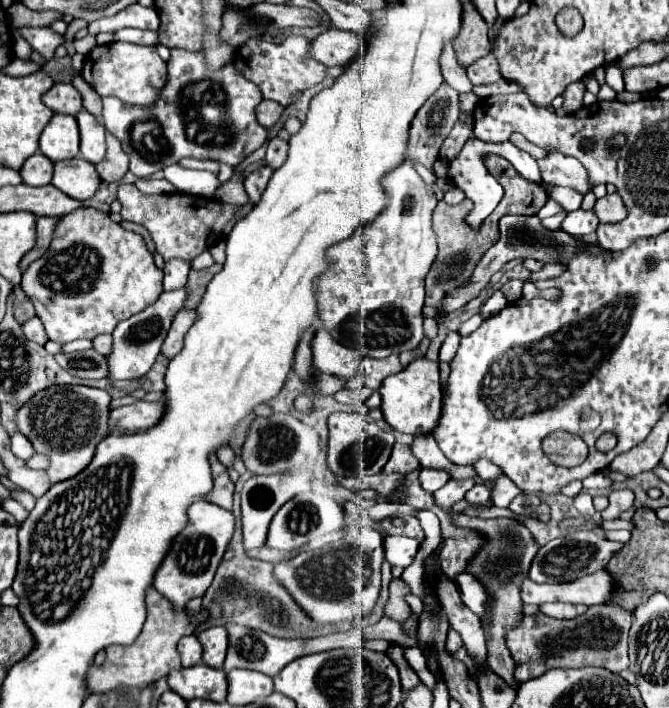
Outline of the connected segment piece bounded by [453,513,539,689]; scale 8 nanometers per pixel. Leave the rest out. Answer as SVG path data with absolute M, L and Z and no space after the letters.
M455 513L453 521L459 527L471 527L477 531L483 531L487 535L487 545L481 549L481 553L477 553L477 559L471 561L469 565L469 573L473 573L477 579L483 581L483 585L493 593L495 597L495 607L493 613L489 613L491 617L491 637L487 641L487 649L489 649L489 669L493 673L497 673L509 687L517 687L519 683L513 677L515 671L515 661L505 645L505 633L509 629L513 629L513 625L517 625L517 621L521 621L523 615L523 601L519 597L521 593L521 583L523 579L527 579L527 571L531 567L531 561L539 549L539 545L533 541L531 533L513 517L497 517L497 519L479 519L479 517L467 517L463 513Z

